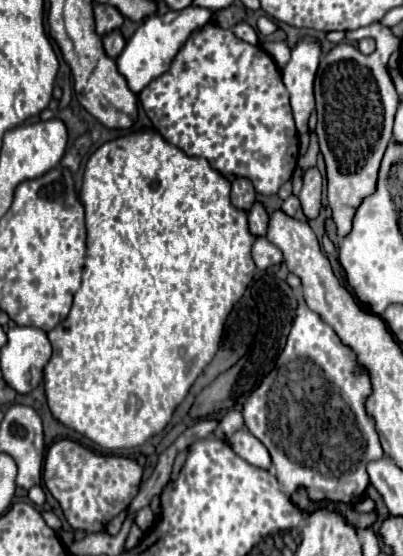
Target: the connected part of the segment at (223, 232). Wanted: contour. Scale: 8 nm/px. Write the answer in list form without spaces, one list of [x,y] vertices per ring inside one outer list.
[[[154,130],[134,132],[130,136],[122,136],[100,146],[86,164],[80,200],[84,206],[86,230],[88,230],[82,286],[74,294],[74,304],[70,314],[56,328],[48,332],[48,340],[52,342],[54,354],[50,362],[44,366],[44,394],[52,416],[60,424],[90,438],[94,444],[102,446],[104,450],[116,452],[141,446],[148,438],[162,432],[164,426],[170,422],[176,406],[184,400],[190,386],[198,378],[198,374],[212,362],[222,340],[224,322],[230,310],[234,308],[234,304],[242,298],[244,290],[248,288],[254,276],[256,264],[252,262],[250,248],[256,238],[248,232],[246,212],[236,210],[230,202],[230,182],[218,170],[214,170],[206,158],[186,156],[182,150],[176,150],[172,144],[164,142],[164,138],[160,138],[160,134],[156,134]]]

